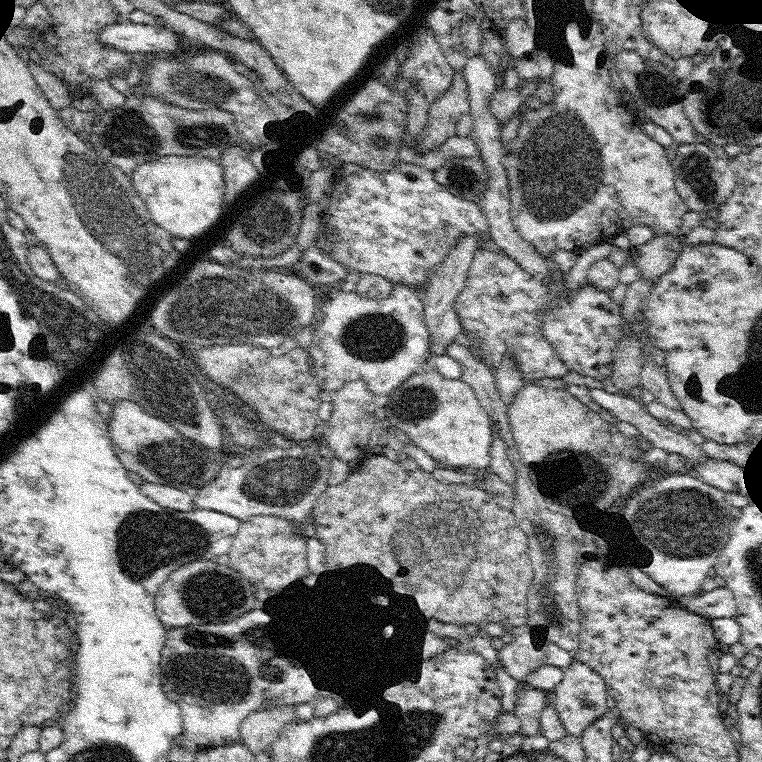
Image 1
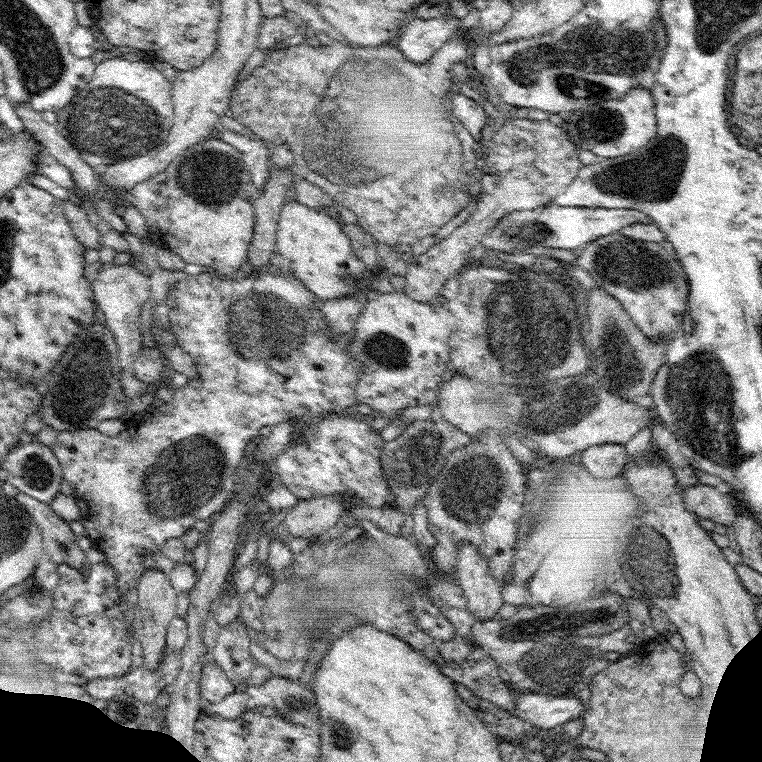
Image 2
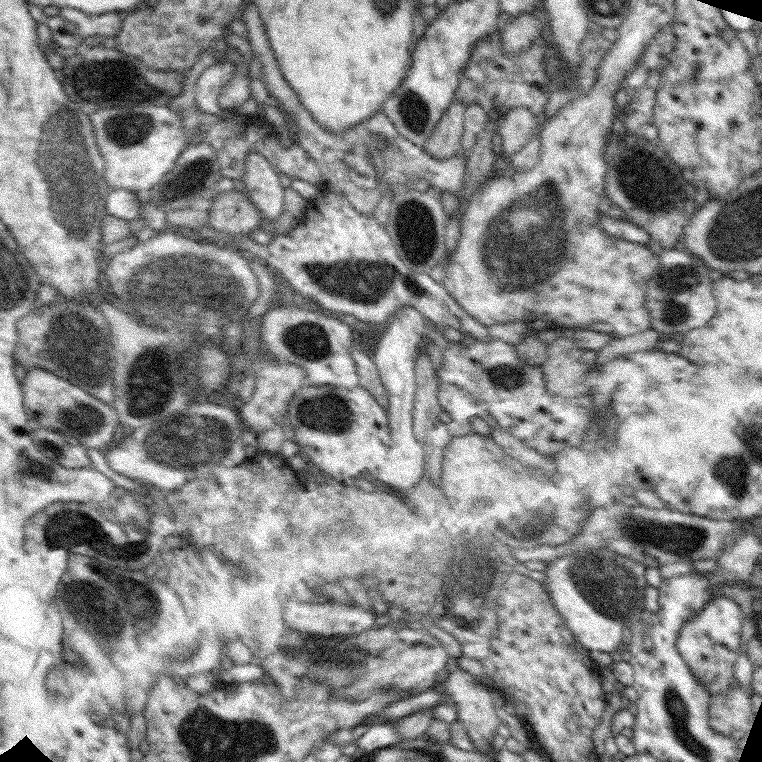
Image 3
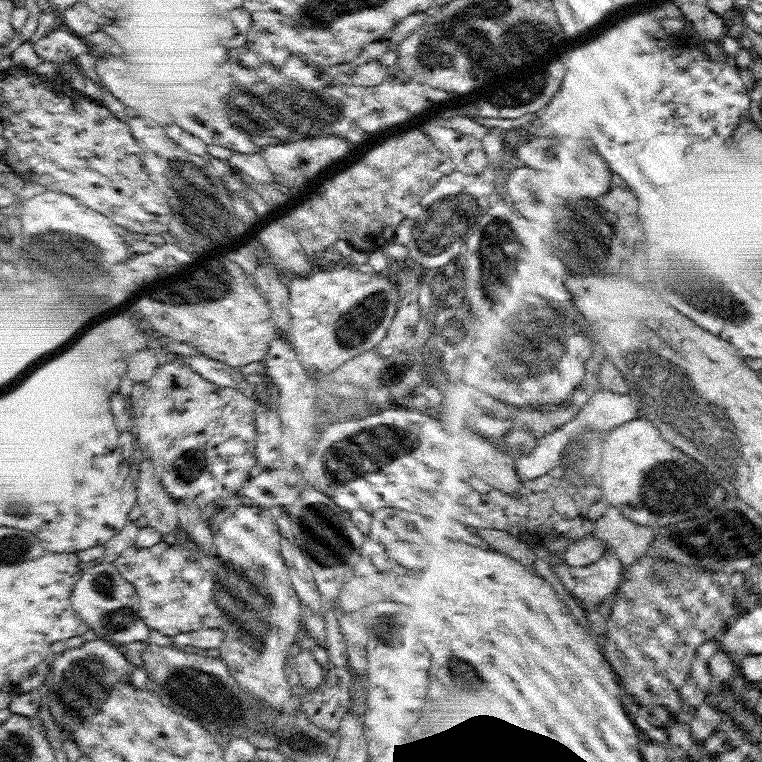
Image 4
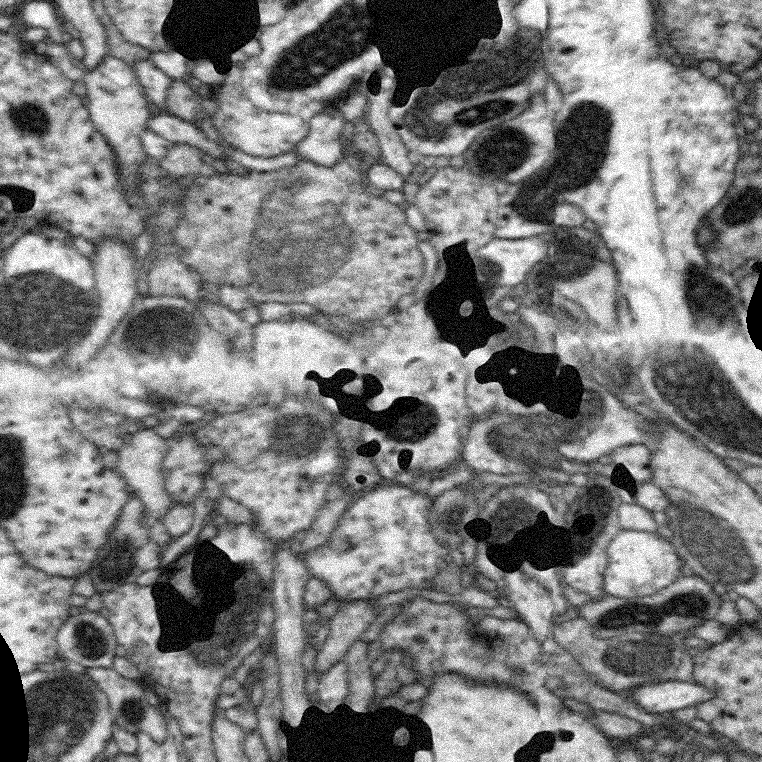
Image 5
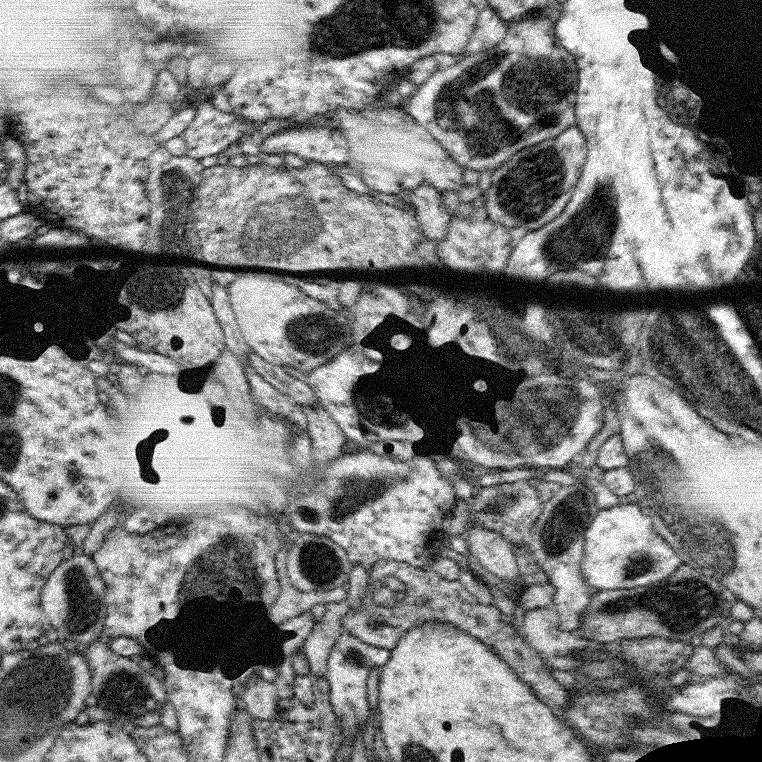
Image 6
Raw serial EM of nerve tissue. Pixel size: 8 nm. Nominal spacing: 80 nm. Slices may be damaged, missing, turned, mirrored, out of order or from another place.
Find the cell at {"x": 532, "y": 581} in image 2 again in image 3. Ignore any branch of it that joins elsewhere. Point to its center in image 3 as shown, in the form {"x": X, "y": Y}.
{"x": 143, "y": 143}

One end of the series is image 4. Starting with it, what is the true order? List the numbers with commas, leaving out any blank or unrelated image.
4, 3, 6, 1, 5, 2

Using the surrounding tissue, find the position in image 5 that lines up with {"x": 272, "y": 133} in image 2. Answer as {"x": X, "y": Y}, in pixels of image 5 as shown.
{"x": 206, "y": 271}

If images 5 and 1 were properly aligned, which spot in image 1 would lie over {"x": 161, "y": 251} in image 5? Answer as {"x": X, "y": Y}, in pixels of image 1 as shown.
{"x": 562, "y": 562}

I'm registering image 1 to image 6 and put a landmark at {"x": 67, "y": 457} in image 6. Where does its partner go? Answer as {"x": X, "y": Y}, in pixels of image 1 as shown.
{"x": 709, "y": 305}

